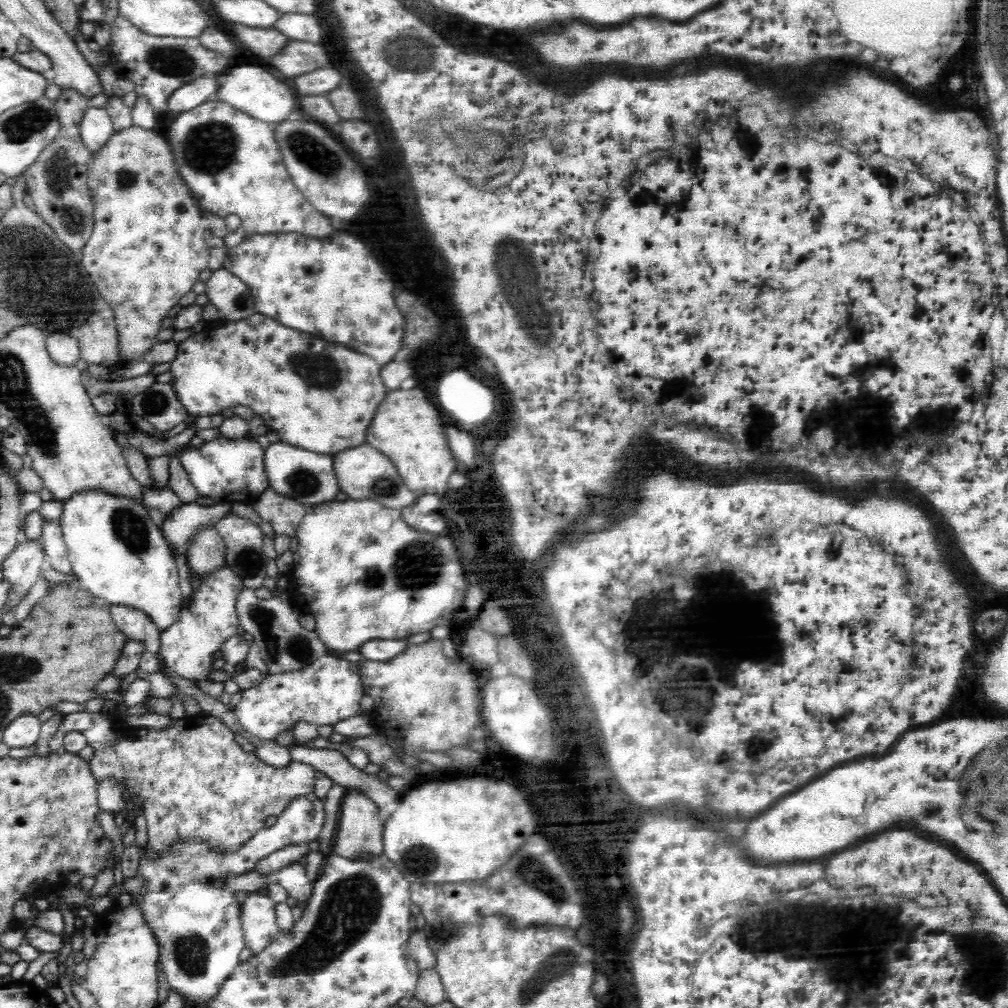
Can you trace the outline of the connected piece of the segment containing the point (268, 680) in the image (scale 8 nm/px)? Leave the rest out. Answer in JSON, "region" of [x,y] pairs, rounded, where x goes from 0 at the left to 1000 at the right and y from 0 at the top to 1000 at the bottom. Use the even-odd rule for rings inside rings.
{"region":[[[322,648],[321,651],[314,652],[314,655],[304,663],[266,668],[257,680],[241,686],[238,696],[230,703],[231,716],[235,718],[237,726],[246,728],[248,733],[274,734],[276,728],[284,722],[290,722],[294,714],[304,714],[313,720],[330,721],[334,716],[343,714],[347,710],[357,709],[359,707],[358,694],[362,690],[355,658],[333,654]]]}

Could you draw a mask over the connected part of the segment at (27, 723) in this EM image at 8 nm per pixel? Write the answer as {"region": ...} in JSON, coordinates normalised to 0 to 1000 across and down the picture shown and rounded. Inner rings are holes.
{"region":[[[22,709],[13,714],[2,729],[3,736],[10,743],[33,741],[40,728],[40,715],[34,709]]]}

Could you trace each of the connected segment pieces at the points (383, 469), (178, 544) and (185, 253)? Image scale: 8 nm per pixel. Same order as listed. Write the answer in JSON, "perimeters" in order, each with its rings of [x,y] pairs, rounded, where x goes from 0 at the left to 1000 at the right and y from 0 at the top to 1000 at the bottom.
{"perimeters":[[[[361,438],[348,445],[334,448],[332,454],[333,470],[336,472],[337,486],[343,489],[346,496],[369,496],[382,504],[393,504],[395,507],[411,499],[411,490],[393,467],[383,449],[369,444]]],[[[230,498],[204,503],[194,499],[181,499],[163,515],[158,526],[172,551],[185,551],[188,532],[192,532],[198,524],[213,522],[222,512],[228,510],[229,504]]],[[[131,125],[126,129],[121,129],[117,132],[112,132],[111,136],[104,140],[95,151],[88,153],[87,171],[85,172],[84,181],[87,182],[88,192],[91,193],[91,202],[93,205],[92,215],[92,230],[88,234],[87,240],[81,246],[81,265],[89,273],[91,280],[95,283],[97,290],[103,295],[103,298],[110,304],[115,316],[115,341],[119,337],[119,345],[121,353],[125,353],[125,359],[137,359],[139,351],[143,351],[145,347],[150,347],[155,339],[155,331],[159,325],[159,317],[165,313],[165,310],[172,304],[177,302],[180,294],[191,288],[192,282],[197,279],[198,271],[206,266],[206,242],[202,236],[202,228],[198,224],[198,206],[194,202],[194,197],[188,194],[186,183],[182,180],[176,165],[173,165],[173,156],[169,149],[169,144],[164,137],[159,137],[159,132],[153,133],[153,129],[144,129]]]]}

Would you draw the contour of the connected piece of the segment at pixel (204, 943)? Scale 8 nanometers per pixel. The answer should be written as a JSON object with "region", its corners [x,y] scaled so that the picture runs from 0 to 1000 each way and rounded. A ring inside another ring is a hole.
{"region":[[[313,788],[292,792],[275,810],[273,817],[259,821],[244,833],[234,845],[212,845],[199,833],[171,835],[169,843],[155,855],[143,853],[137,863],[138,880],[133,888],[133,900],[139,903],[144,919],[151,924],[157,938],[159,958],[169,979],[185,988],[188,994],[202,994],[214,988],[230,964],[237,959],[242,938],[239,917],[240,894],[232,893],[228,882],[222,885],[216,875],[220,869],[247,866],[258,853],[288,837],[313,836],[321,817],[321,794]]]}

